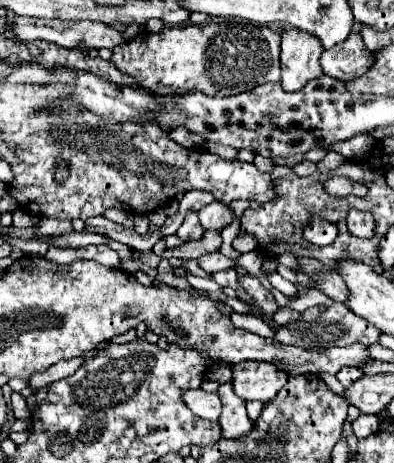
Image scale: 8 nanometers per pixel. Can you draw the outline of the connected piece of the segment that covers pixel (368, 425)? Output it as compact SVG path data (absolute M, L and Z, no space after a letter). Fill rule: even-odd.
M360 415L360 417L352 423L352 429L354 429L354 435L356 435L358 439L368 437L368 435L372 435L372 433L378 431L376 417L372 417L372 415Z

